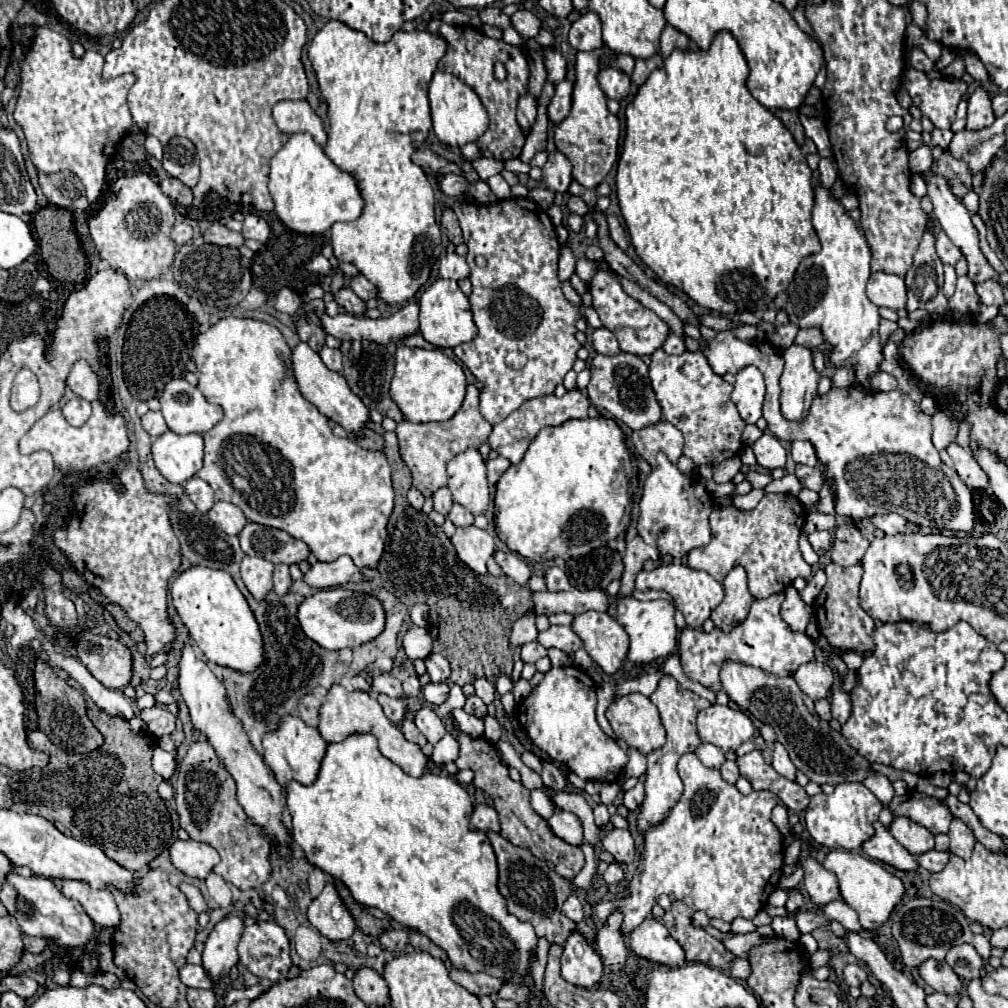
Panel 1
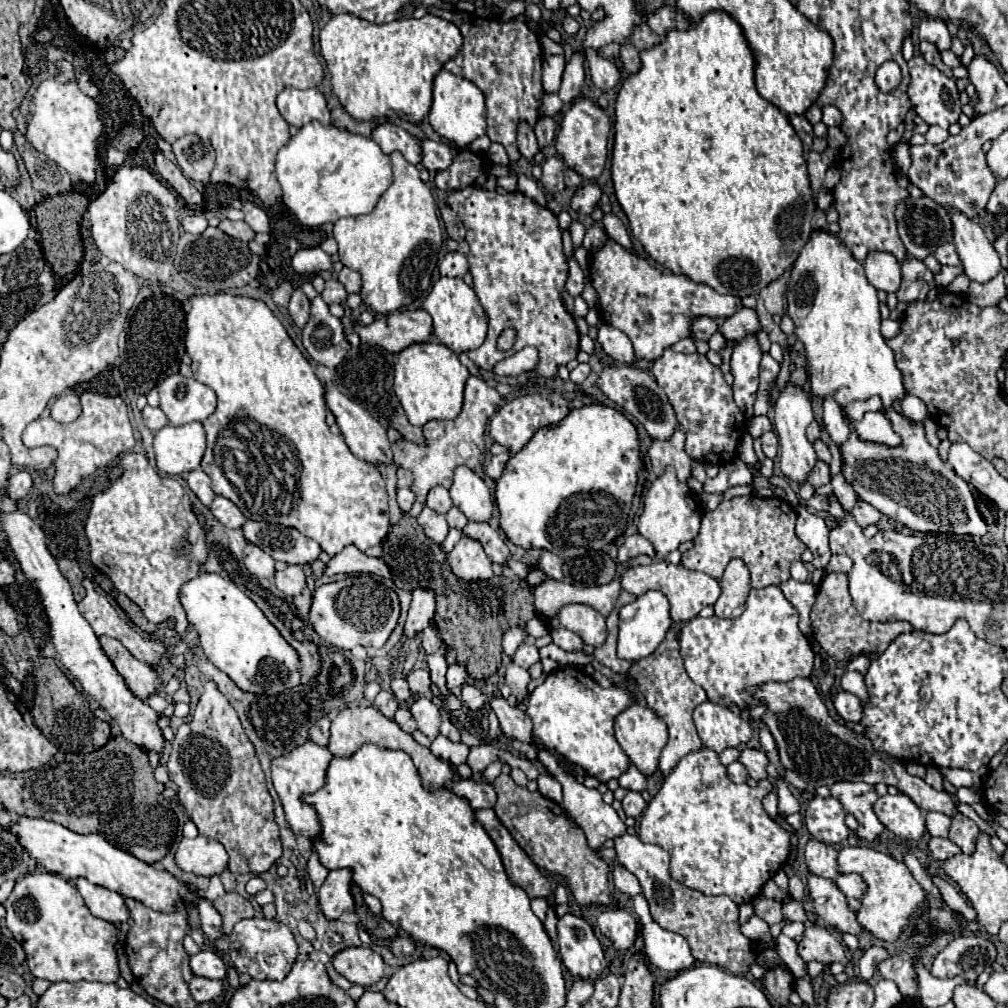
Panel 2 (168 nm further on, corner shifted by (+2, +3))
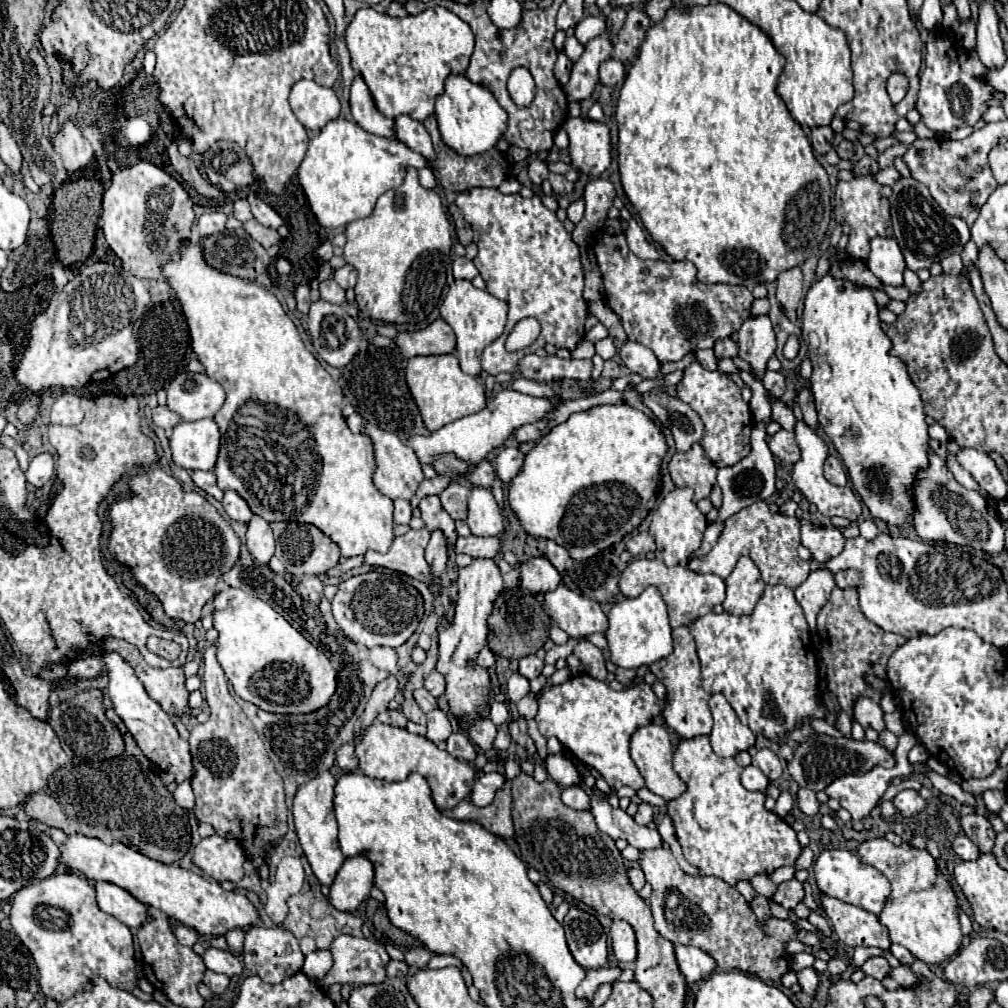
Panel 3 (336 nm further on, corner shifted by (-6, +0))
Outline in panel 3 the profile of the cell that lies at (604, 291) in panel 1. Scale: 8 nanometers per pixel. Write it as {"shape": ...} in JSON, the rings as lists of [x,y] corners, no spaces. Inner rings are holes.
{"shape":[[[598,230],[592,240],[594,254],[598,260],[598,268],[604,280],[606,302],[620,318],[628,338],[650,348],[660,362],[676,362],[682,360],[688,352],[698,348],[712,348],[718,338],[726,338],[740,330],[742,322],[750,318],[750,306],[754,302],[752,294],[744,286],[726,286],[726,284],[702,284],[696,280],[696,266],[692,262],[674,262],[674,260],[640,260],[634,256],[628,246],[624,234],[606,234]]]}

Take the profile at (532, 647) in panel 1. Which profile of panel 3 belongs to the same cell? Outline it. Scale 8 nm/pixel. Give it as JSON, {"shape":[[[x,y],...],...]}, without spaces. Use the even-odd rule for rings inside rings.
{"shape":[[[530,654],[530,656],[526,656],[526,658],[520,660],[518,672],[522,676],[526,676],[528,680],[532,680],[532,678],[536,678],[536,676],[542,674],[542,668],[544,668],[544,660],[540,660],[536,654]]]}

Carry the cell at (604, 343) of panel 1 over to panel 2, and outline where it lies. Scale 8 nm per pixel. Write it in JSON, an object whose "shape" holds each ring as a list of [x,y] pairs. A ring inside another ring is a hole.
{"shape":[[[606,323],[598,329],[598,343],[616,363],[630,363],[632,365],[636,359],[630,339],[622,331],[618,331]]]}

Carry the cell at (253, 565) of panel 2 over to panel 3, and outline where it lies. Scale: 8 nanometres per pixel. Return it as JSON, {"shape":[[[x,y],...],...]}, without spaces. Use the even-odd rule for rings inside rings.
{"shape":[[[252,516],[246,532],[246,544],[250,554],[256,558],[258,564],[268,564],[270,558],[274,556],[274,536],[266,520]]]}

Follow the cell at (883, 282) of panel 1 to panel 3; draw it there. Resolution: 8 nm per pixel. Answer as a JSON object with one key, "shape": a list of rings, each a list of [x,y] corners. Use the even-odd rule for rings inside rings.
{"shape":[[[874,238],[870,242],[870,258],[866,260],[870,272],[886,286],[902,286],[906,262],[894,238]]]}

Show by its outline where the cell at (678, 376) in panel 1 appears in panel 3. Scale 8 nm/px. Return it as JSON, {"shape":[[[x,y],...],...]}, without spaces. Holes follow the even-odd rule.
{"shape":[[[694,360],[686,370],[682,380],[676,384],[676,396],[686,402],[704,422],[702,448],[704,456],[710,458],[718,468],[732,466],[750,454],[750,432],[752,432],[752,414],[748,404],[742,400],[740,386],[720,370],[706,370]]]}

